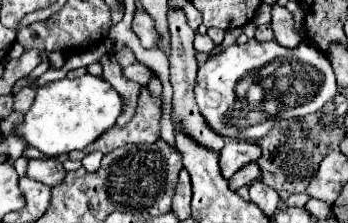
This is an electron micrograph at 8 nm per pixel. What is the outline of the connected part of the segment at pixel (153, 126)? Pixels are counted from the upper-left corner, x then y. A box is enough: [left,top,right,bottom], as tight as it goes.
[71,86,162,160]

